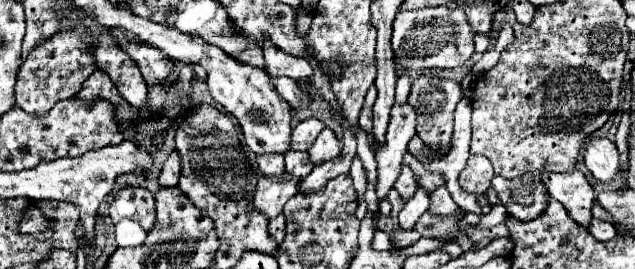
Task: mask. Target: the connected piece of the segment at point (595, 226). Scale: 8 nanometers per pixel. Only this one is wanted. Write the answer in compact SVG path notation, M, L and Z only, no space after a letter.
M596 218L590 220L590 224L586 226L586 230L592 232L592 236L598 238L598 240L608 240L608 238L614 238L616 236L616 228L612 224L602 222L602 220L596 220Z

